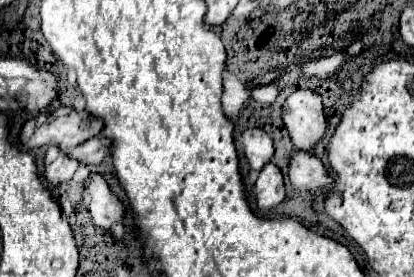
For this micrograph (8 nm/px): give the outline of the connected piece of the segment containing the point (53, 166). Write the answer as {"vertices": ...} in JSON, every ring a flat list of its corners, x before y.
{"vertices":[[50,146,48,152,46,152,44,166,46,166,48,182,58,184,58,182,66,182,74,176,74,172,78,168,78,162,74,158,70,158,68,152,64,152,62,148]]}

